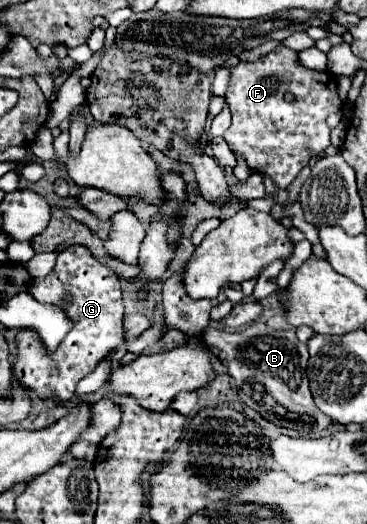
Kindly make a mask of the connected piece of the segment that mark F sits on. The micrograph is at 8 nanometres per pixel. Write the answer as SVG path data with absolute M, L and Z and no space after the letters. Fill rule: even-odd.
M276 47L272 53L262 55L258 61L240 61L230 69L230 83L226 91L226 101L232 113L232 125L224 133L226 143L232 151L244 155L250 169L264 173L274 179L274 183L286 189L310 161L308 149L322 153L330 145L330 127L326 123L330 113L338 113L342 109L342 101L336 91L336 77L330 71L314 71L306 69L298 53L286 47ZM292 93L294 99L286 101L284 95Z

